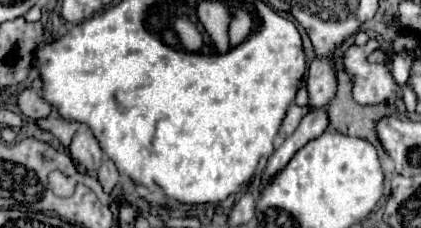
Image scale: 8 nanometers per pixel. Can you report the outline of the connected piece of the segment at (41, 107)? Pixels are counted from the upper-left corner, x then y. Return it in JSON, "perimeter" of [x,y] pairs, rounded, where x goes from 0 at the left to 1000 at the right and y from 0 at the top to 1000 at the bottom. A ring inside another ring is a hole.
{"perimeter":[[[57,390],[52,408],[43,408],[43,469],[62,513],[71,513],[81,531],[105,522],[124,496],[124,469],[81,390]]]}

